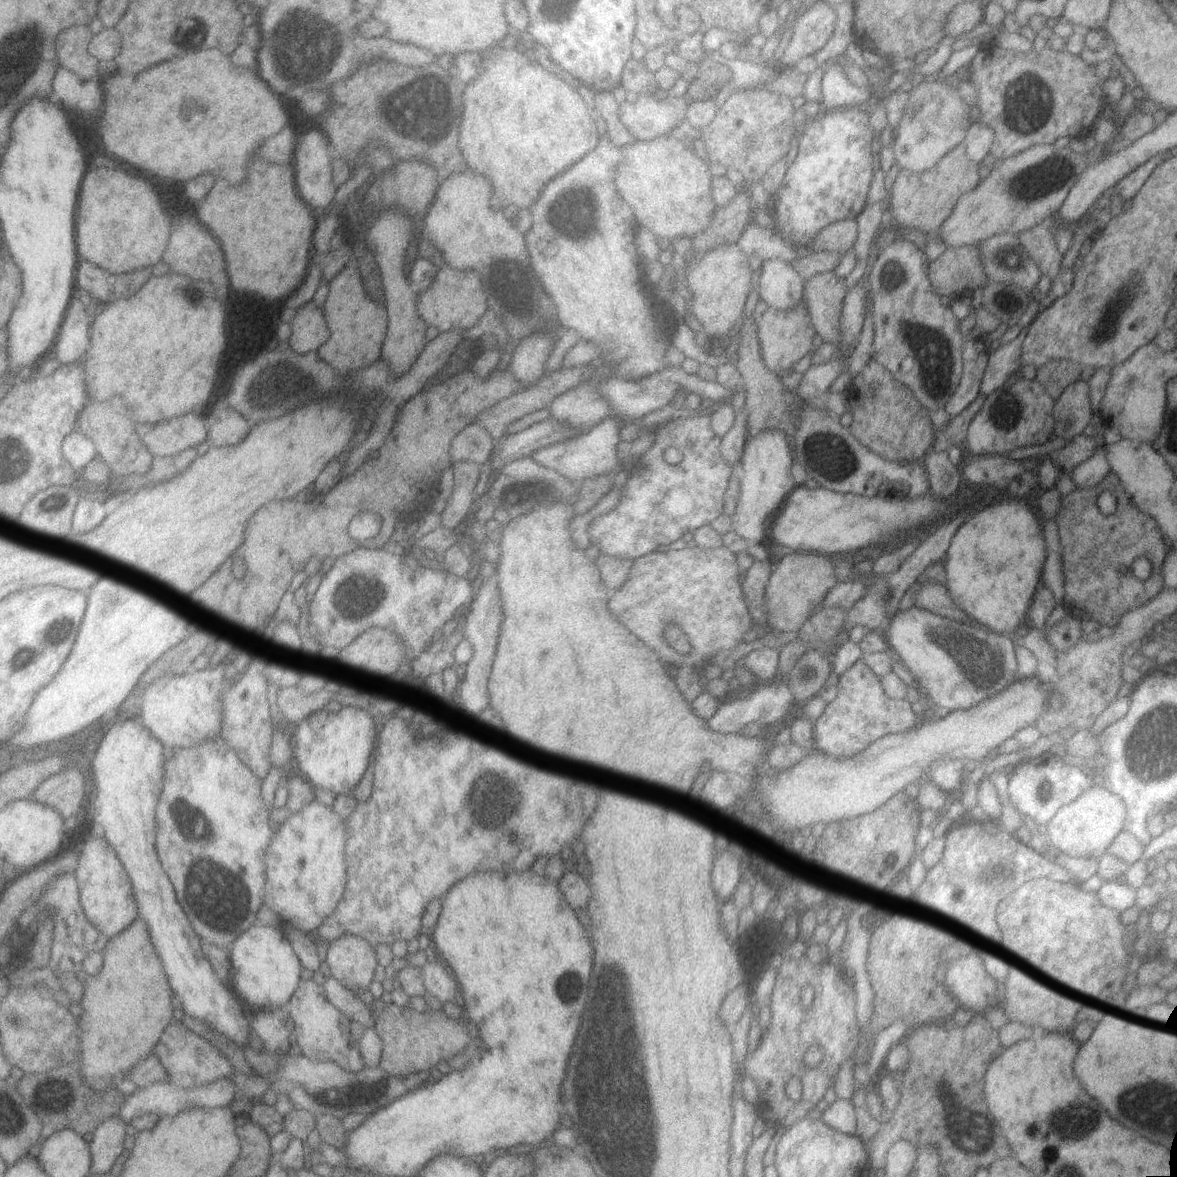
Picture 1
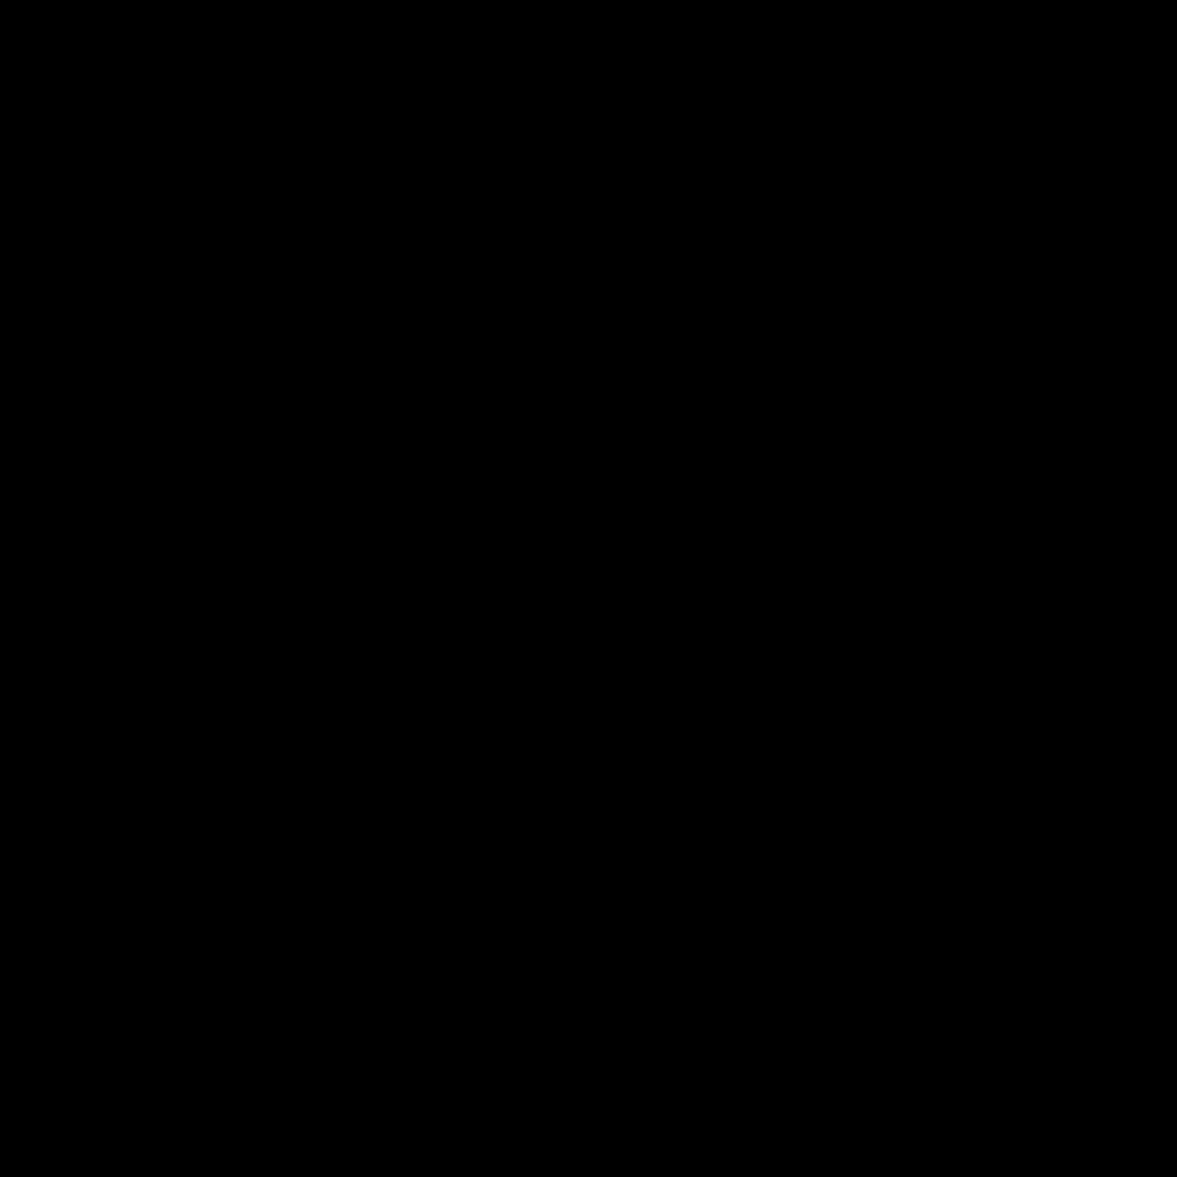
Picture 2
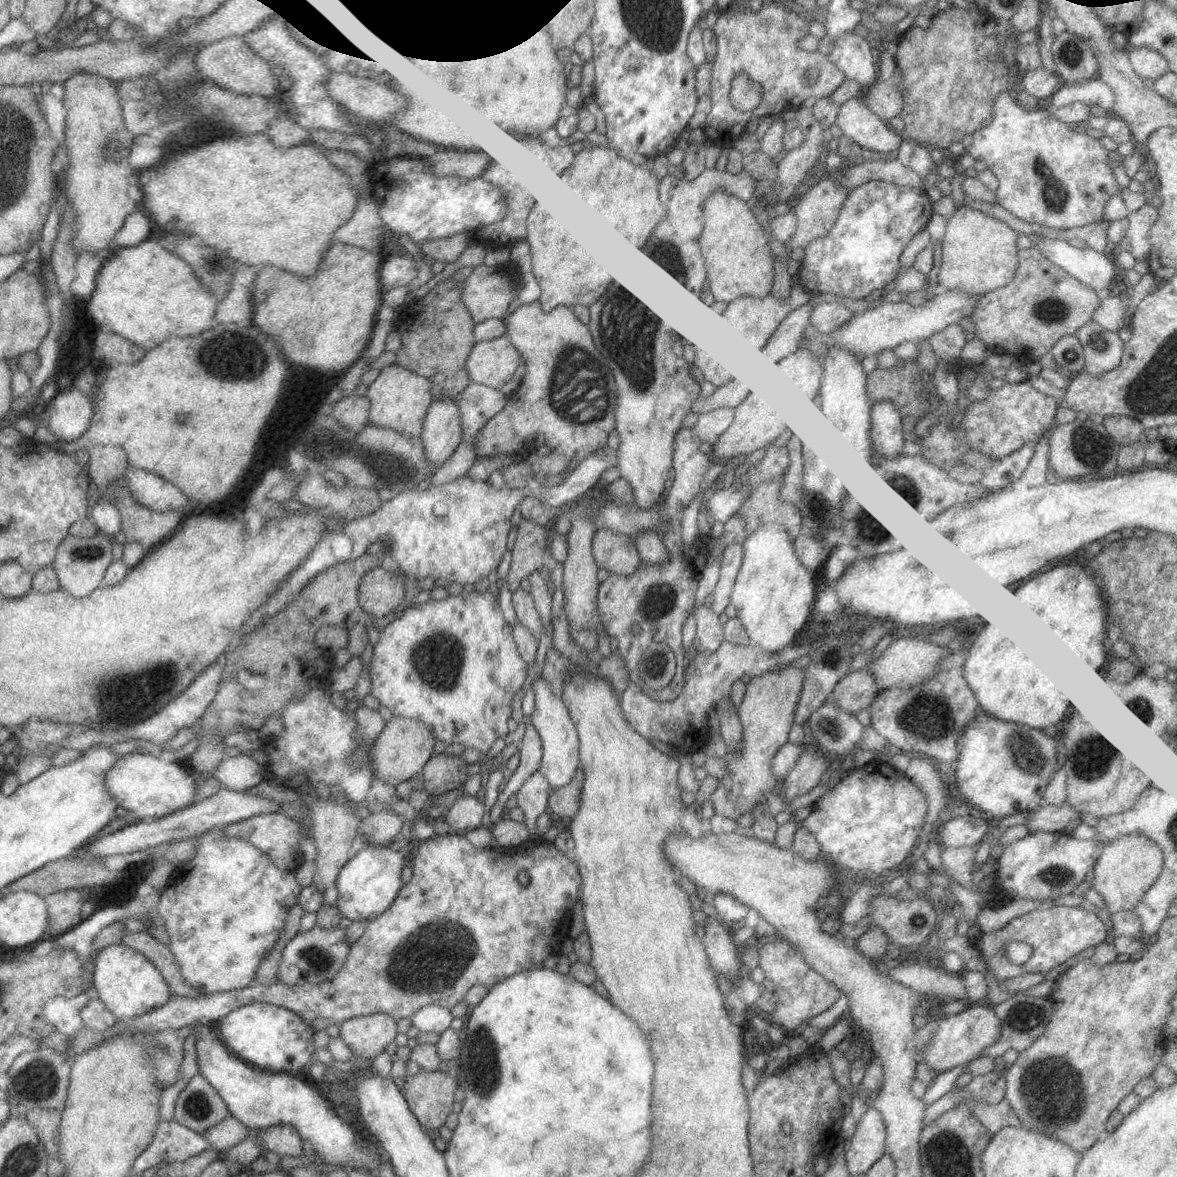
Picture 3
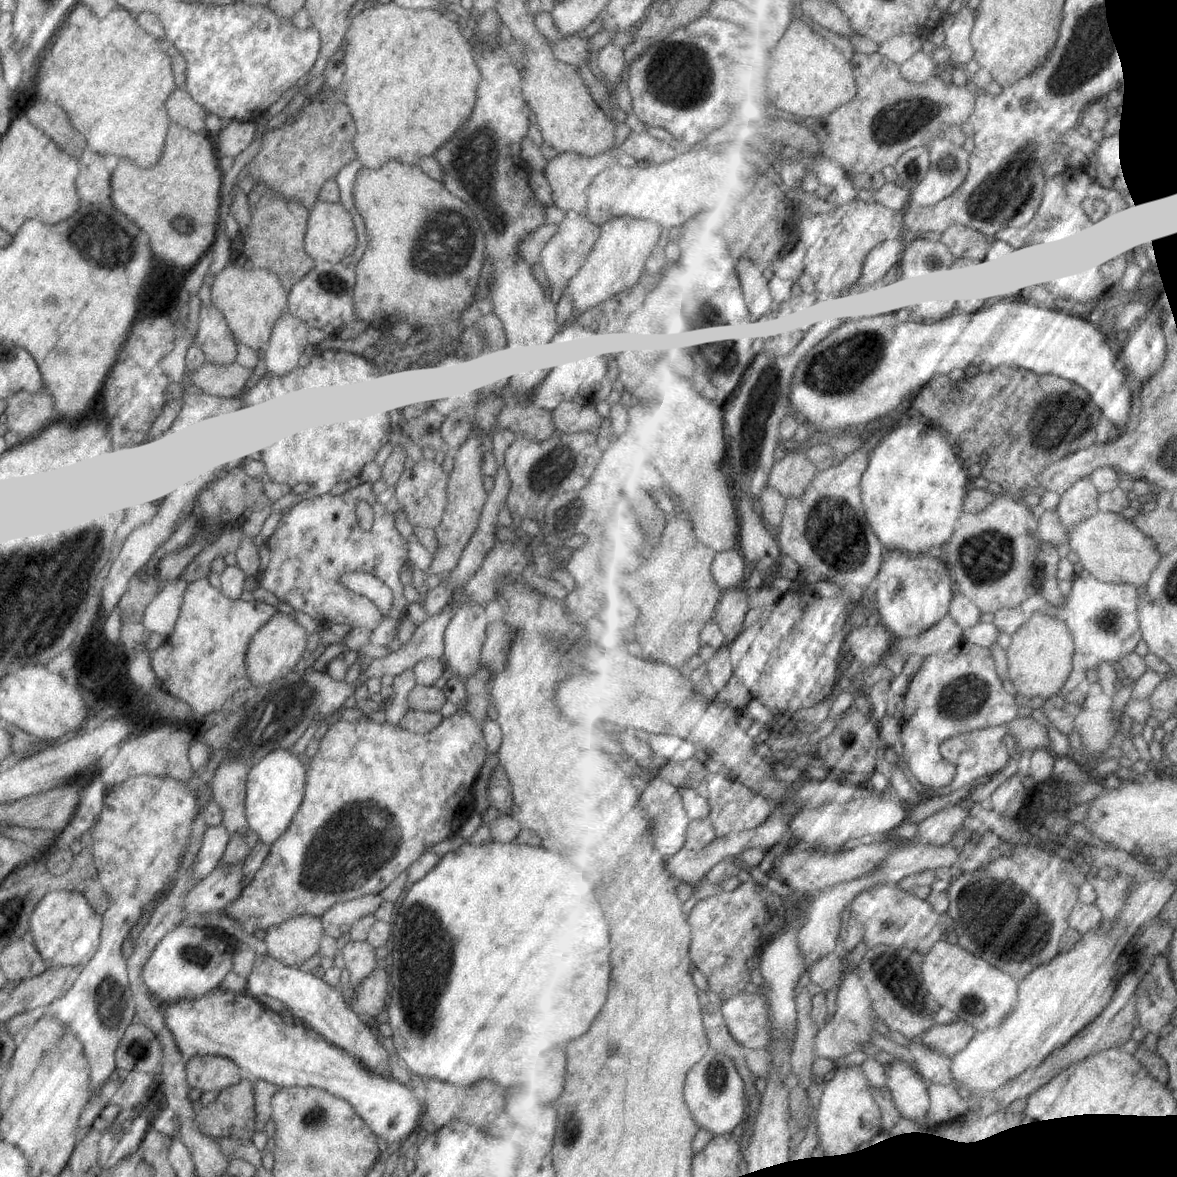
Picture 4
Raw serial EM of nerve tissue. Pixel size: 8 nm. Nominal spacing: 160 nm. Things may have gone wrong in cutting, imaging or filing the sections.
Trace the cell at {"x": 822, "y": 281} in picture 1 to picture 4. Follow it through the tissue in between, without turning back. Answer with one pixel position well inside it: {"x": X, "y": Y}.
{"x": 640, "y": 146}

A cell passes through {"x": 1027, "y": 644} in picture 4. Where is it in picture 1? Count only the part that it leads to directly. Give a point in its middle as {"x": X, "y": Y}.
{"x": 1085, "y": 828}

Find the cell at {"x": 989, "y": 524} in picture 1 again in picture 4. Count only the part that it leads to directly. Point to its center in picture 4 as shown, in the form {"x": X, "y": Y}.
{"x": 911, "y": 496}

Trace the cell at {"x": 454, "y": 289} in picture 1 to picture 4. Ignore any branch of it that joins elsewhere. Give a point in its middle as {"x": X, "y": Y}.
{"x": 330, "y": 237}

